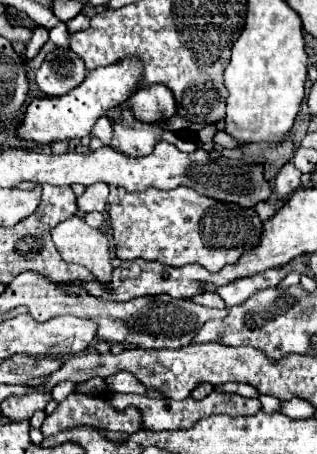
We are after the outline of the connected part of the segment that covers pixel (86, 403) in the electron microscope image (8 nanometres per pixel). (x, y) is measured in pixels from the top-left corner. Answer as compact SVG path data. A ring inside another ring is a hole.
M69 394L63 402L57 404L55 412L45 418L41 432L43 436L53 436L75 426L95 426L103 430L133 434L139 430L139 420L141 416L135 412L135 408L115 412L103 396Z

